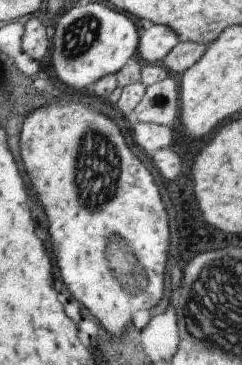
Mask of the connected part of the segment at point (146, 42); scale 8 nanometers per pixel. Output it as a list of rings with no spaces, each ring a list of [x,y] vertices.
[[[140,21],[142,34],[138,58],[144,64],[154,63],[162,65],[167,54],[181,42],[178,35],[164,25],[150,24],[149,21]]]

